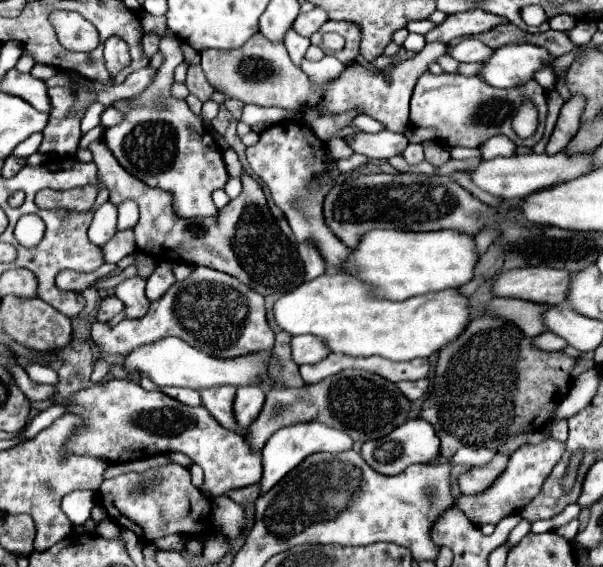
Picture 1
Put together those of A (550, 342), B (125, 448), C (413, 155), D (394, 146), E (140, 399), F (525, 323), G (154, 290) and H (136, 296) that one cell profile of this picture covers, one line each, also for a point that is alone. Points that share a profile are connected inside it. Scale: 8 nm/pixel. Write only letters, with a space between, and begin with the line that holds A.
A
B E
C
D
F
G
H

